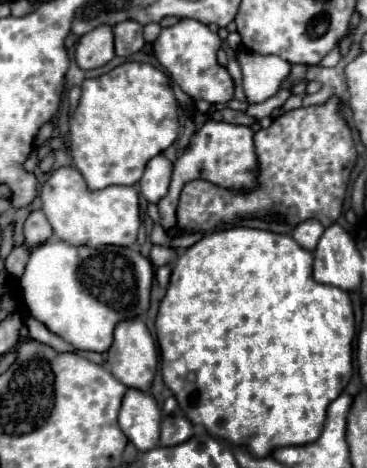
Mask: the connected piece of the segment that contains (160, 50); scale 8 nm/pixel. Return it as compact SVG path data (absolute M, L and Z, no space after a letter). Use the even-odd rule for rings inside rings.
M181 19L173 27L161 29L157 41L153 43L153 53L159 65L191 99L205 99L209 103L227 103L233 99L233 77L229 75L227 67L217 63L217 51L213 49L213 33L207 25L195 19Z

